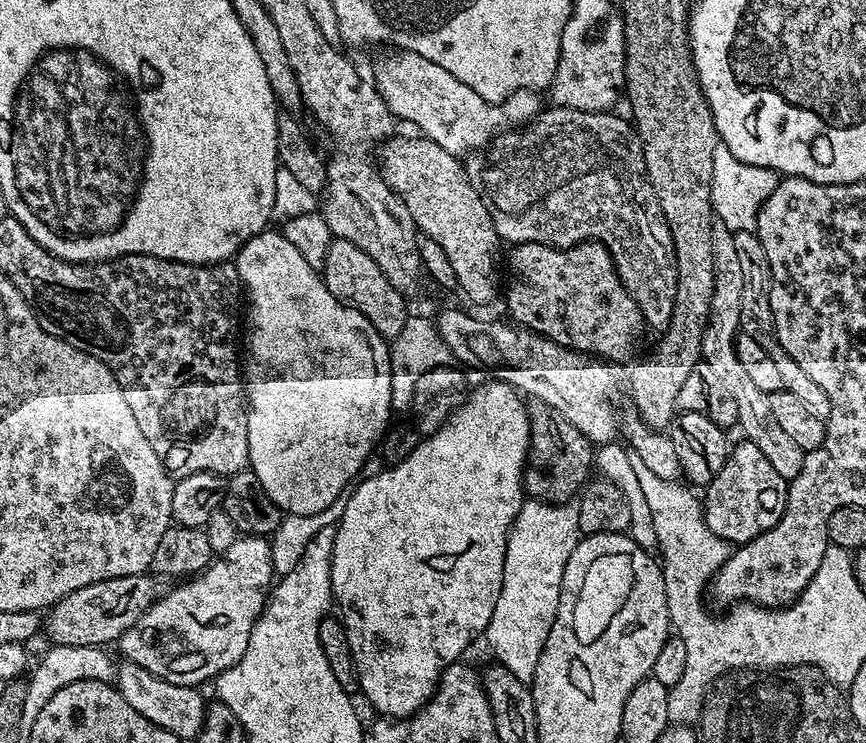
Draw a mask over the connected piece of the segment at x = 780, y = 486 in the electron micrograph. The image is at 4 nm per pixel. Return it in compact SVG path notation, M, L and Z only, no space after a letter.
M747 438L741 439L741 444L737 448L735 445L729 451L722 470L718 470L716 477L706 485L705 492L708 493L703 493L702 496L706 526L710 526L712 533L728 541L729 545L748 544L754 538L758 538L758 534L774 527L782 518L788 501L788 486L789 481L784 480L782 474L774 470L774 466L770 466L770 461L766 458L766 454L762 454L762 450L758 450L758 446L754 446L754 442L750 442Z

